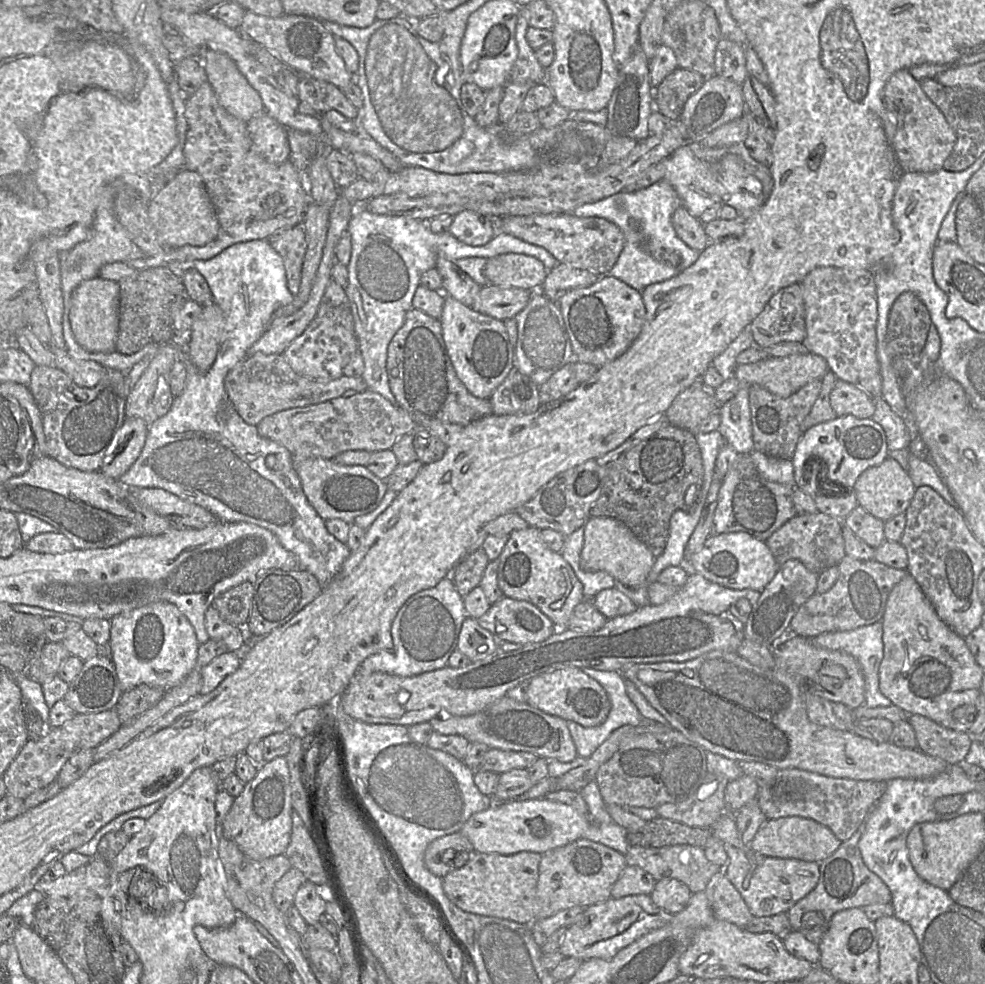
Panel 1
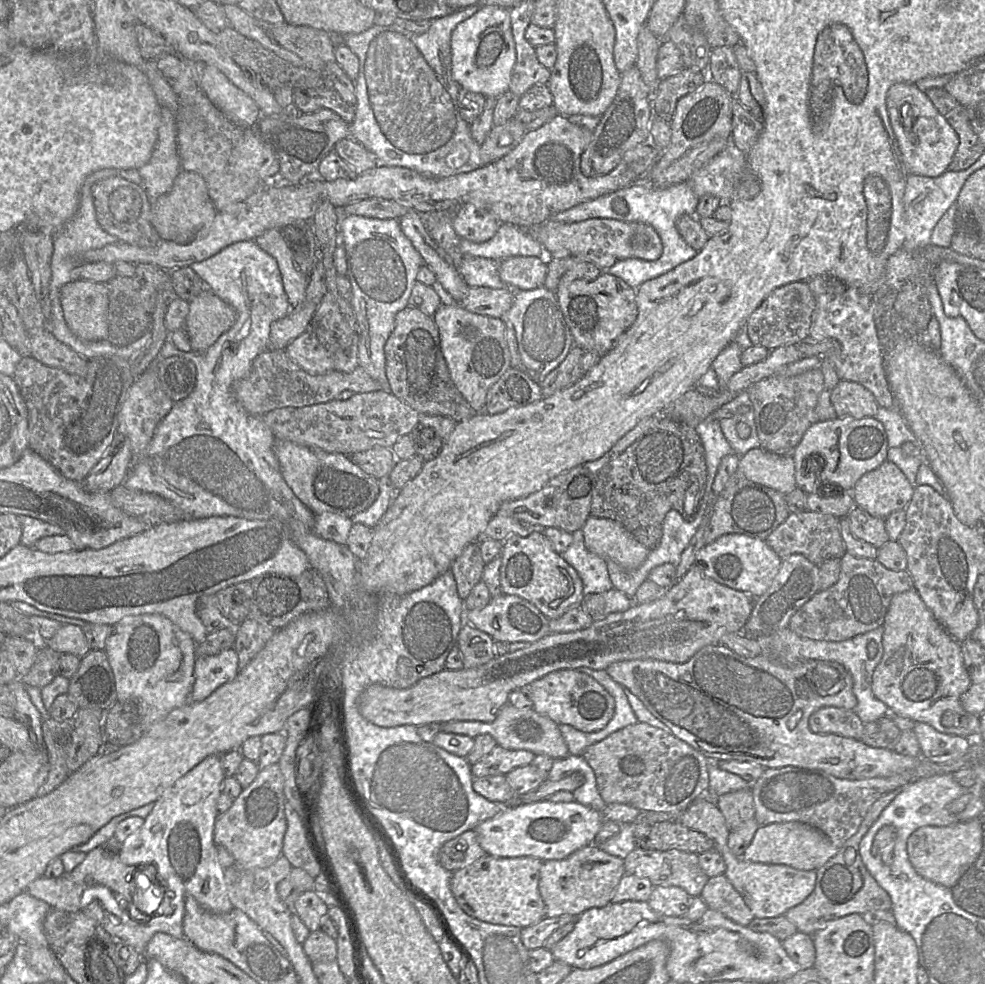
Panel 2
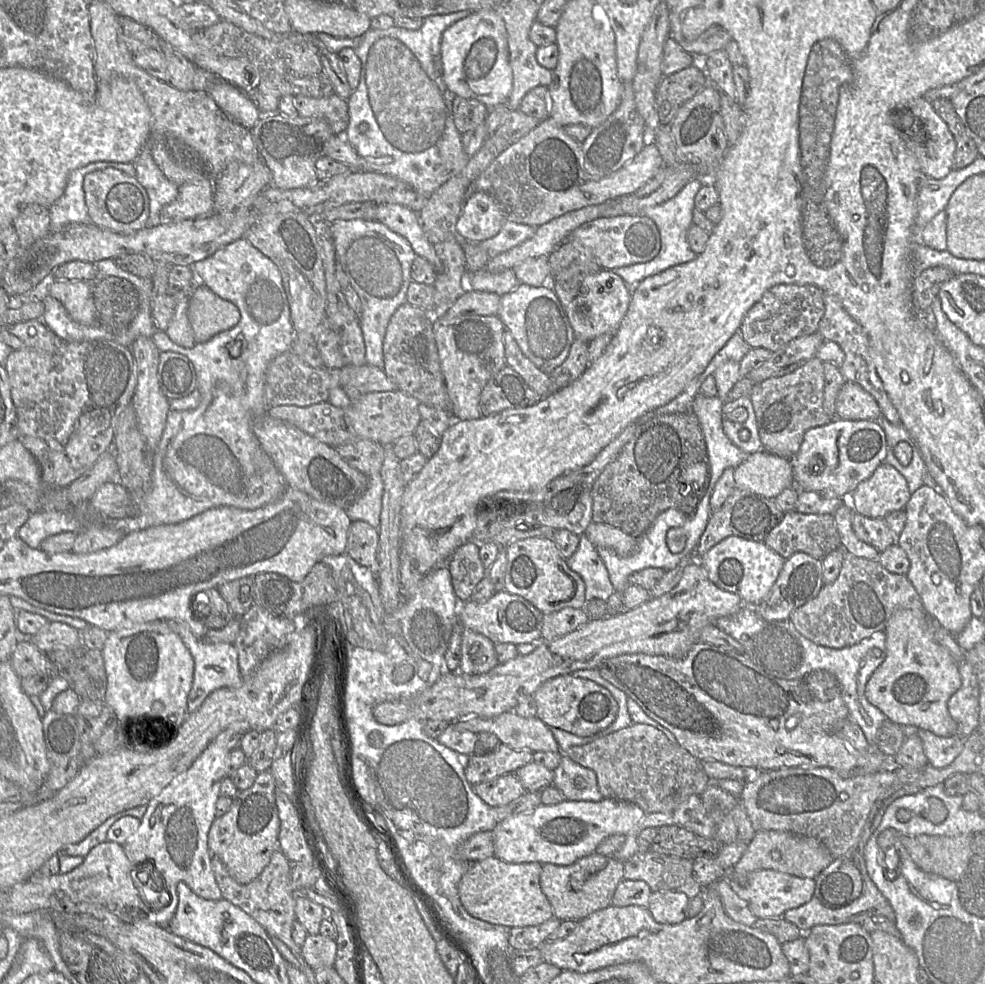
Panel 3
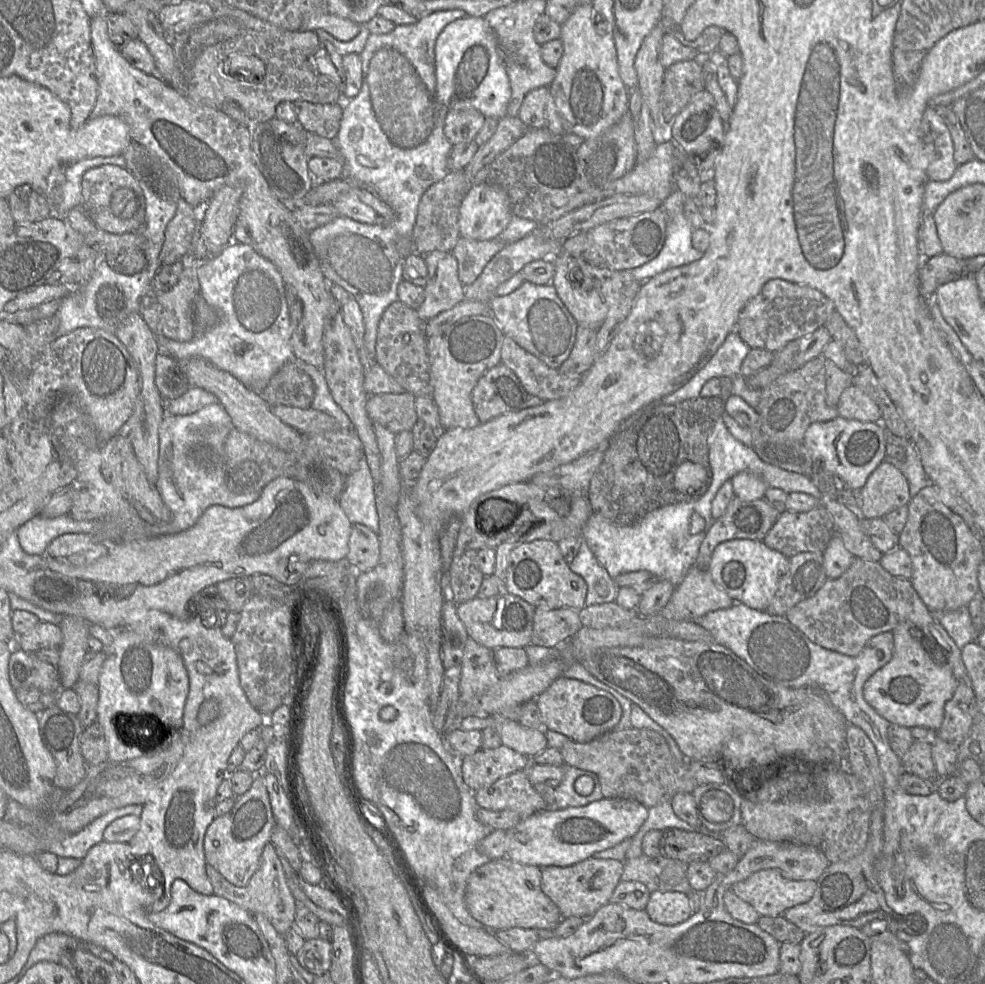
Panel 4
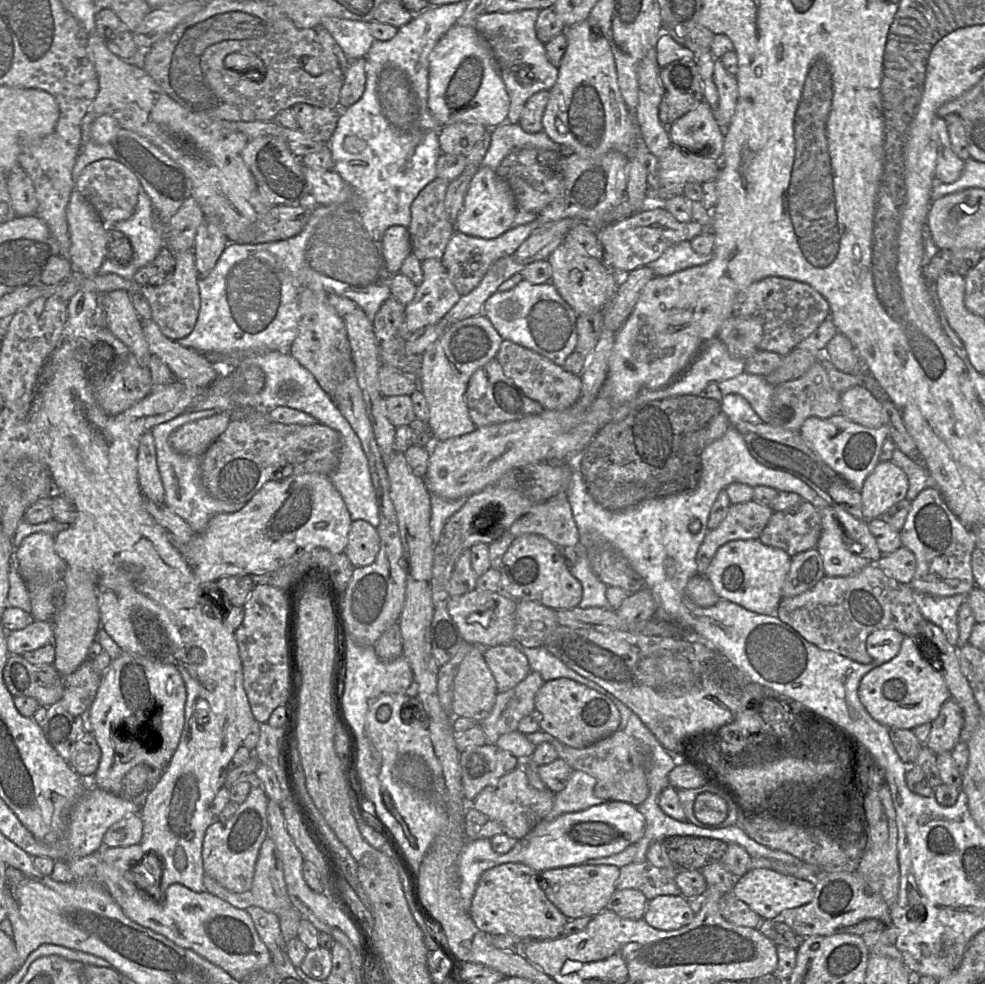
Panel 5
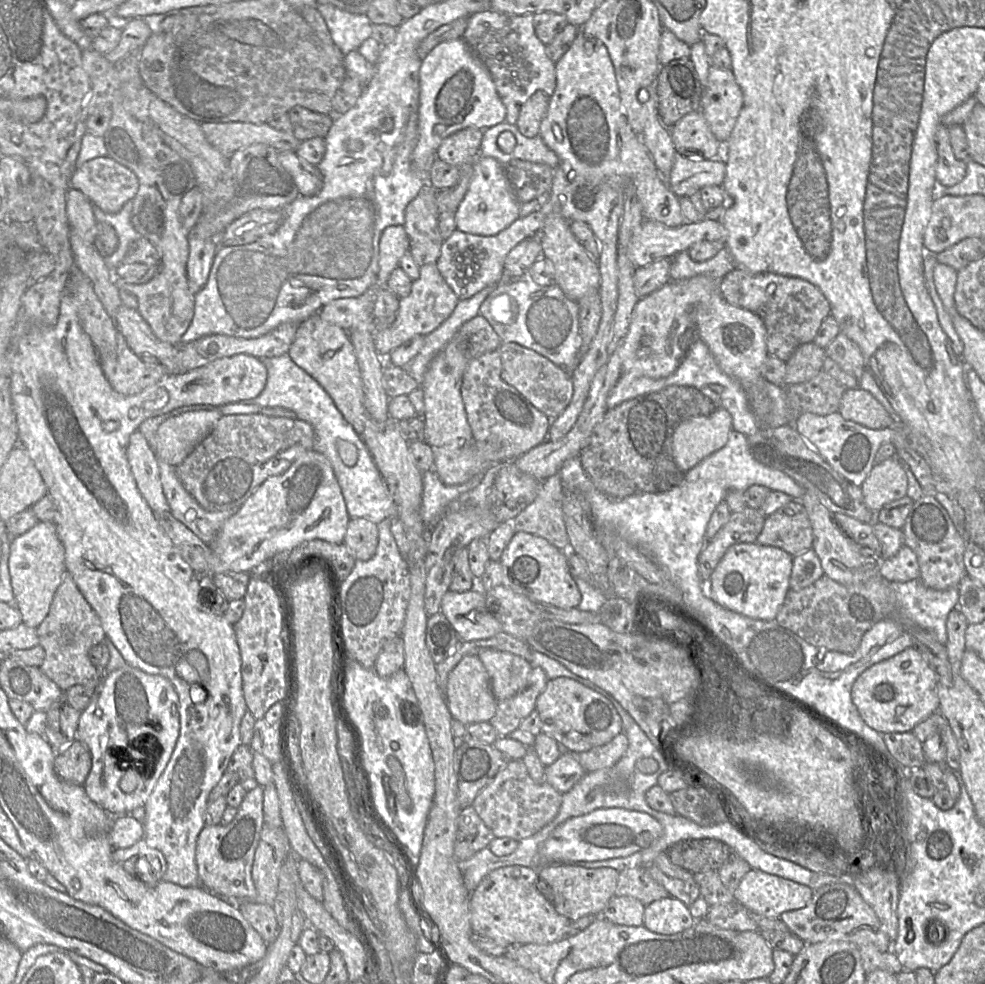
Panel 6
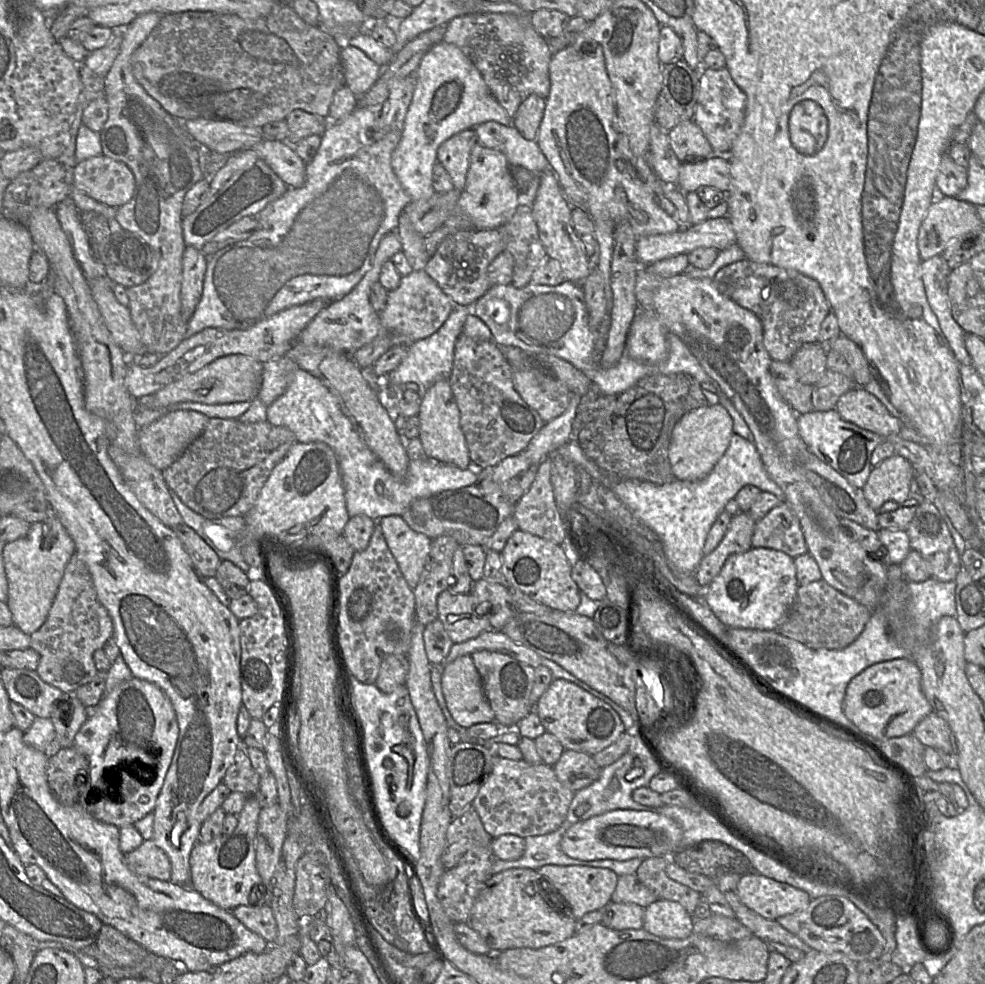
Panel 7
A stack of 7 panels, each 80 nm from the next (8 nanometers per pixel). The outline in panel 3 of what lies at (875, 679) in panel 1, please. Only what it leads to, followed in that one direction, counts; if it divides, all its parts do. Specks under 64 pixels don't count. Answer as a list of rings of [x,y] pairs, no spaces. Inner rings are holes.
[[[744,605],[736,613],[721,617],[713,623],[736,639],[744,653],[769,675],[783,680],[794,680],[815,670],[826,670],[838,680],[849,718],[863,731],[870,746],[875,746],[877,733],[887,717],[866,698],[867,682],[886,658],[886,633],[878,631],[852,646],[836,649],[817,645],[801,635],[788,620],[766,621],[753,606]]]

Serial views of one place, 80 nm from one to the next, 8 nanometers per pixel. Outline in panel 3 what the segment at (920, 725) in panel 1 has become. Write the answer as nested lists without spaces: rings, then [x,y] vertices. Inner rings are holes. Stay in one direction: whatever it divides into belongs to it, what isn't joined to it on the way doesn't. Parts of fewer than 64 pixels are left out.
[[[919,729],[918,737],[922,740],[925,756],[934,768],[945,768],[962,752],[964,739],[957,736],[941,737],[930,731]]]

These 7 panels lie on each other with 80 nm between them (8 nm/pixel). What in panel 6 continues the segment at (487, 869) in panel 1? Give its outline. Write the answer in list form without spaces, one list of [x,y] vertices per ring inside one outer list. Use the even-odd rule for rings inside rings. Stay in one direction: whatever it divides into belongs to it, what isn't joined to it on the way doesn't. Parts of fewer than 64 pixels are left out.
[[[513,865],[487,874],[470,895],[472,930],[505,948],[527,943],[549,944],[566,937],[571,920],[559,914],[538,891],[537,873],[536,868]]]

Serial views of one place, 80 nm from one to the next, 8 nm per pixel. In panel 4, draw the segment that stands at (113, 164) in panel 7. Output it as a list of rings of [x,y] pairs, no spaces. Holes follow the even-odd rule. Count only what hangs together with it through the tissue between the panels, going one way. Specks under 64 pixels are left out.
[[[106,164],[89,169],[82,178],[83,207],[95,225],[112,234],[139,232],[145,221],[145,197],[139,181],[126,168]]]

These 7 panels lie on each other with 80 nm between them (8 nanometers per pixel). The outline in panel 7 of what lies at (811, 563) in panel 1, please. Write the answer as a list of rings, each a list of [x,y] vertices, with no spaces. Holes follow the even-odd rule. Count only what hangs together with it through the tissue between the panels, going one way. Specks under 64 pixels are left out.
[[[781,501],[756,522],[752,547],[782,551],[792,558],[808,553],[800,521],[787,502]]]

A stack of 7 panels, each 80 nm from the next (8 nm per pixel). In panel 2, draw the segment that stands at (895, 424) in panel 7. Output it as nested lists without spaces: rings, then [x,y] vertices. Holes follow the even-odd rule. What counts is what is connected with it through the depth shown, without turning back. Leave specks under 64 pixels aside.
[[[840,380],[831,394],[837,417],[862,419],[874,417],[879,405],[874,395],[861,384]]]

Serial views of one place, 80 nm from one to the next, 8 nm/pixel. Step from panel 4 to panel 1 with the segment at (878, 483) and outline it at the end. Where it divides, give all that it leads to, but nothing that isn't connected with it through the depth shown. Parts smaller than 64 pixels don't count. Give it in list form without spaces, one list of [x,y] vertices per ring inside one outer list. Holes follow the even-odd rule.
[[[887,456],[880,464],[869,467],[860,474],[854,484],[853,492],[860,507],[874,517],[887,521],[898,514],[905,514],[915,489],[908,472],[896,460]]]

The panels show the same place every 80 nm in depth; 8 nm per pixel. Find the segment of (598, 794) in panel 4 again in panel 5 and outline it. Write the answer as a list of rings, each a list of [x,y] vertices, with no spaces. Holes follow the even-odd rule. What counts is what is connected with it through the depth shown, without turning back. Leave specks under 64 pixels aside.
[[[573,770],[566,787],[555,793],[554,804],[543,821],[552,821],[560,815],[586,810],[605,802],[593,794],[596,778],[586,772]]]

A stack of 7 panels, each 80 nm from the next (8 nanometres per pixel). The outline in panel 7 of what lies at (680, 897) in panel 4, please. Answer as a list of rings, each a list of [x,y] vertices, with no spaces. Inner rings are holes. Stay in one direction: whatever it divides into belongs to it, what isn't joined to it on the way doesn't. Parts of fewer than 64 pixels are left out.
[[[657,900],[644,909],[643,929],[660,938],[685,939],[692,934],[693,924],[693,915],[675,901]]]

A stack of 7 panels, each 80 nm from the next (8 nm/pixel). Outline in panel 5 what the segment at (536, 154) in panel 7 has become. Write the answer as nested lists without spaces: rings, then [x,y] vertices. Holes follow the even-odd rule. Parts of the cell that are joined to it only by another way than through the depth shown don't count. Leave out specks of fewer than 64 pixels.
[[[505,122],[493,128],[490,135],[490,145],[483,157],[482,166],[492,169],[497,168],[511,152],[521,149],[551,150],[559,152],[563,156],[569,156],[573,153],[569,147],[554,143],[543,130],[537,133],[527,133],[519,123]]]

